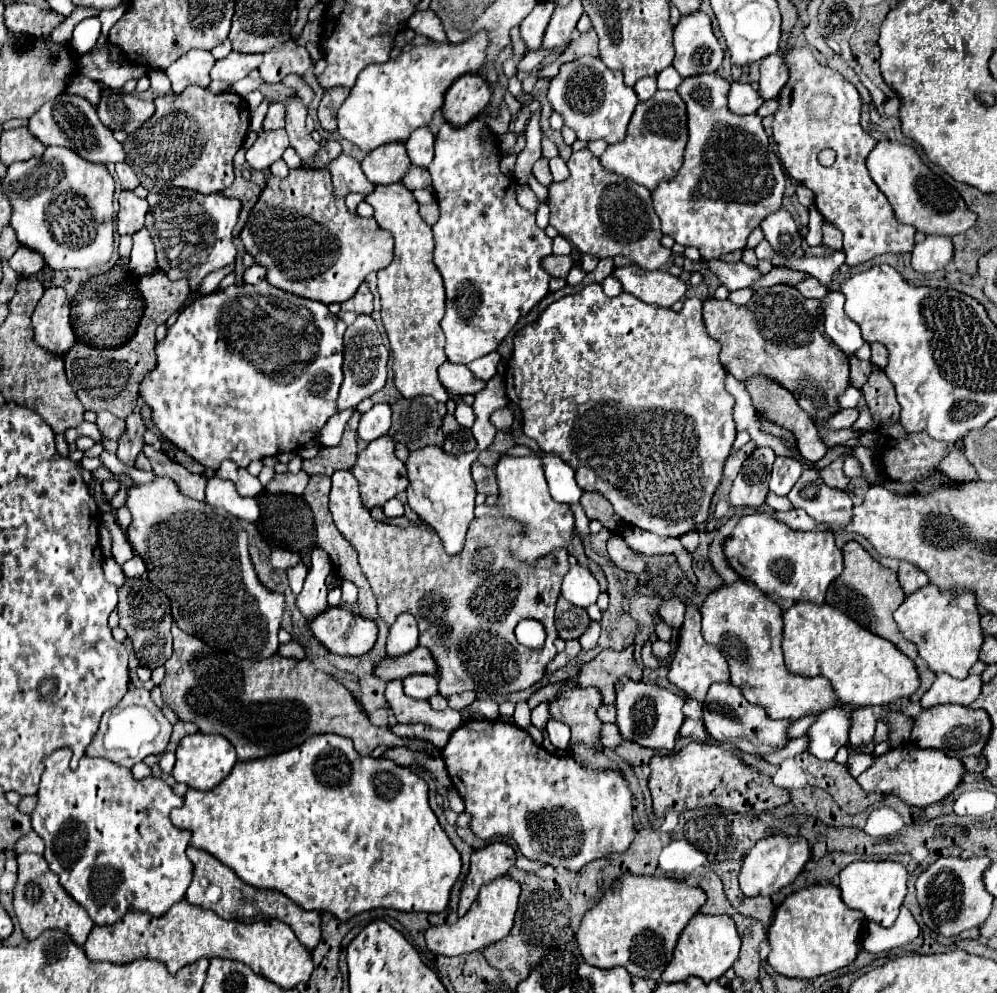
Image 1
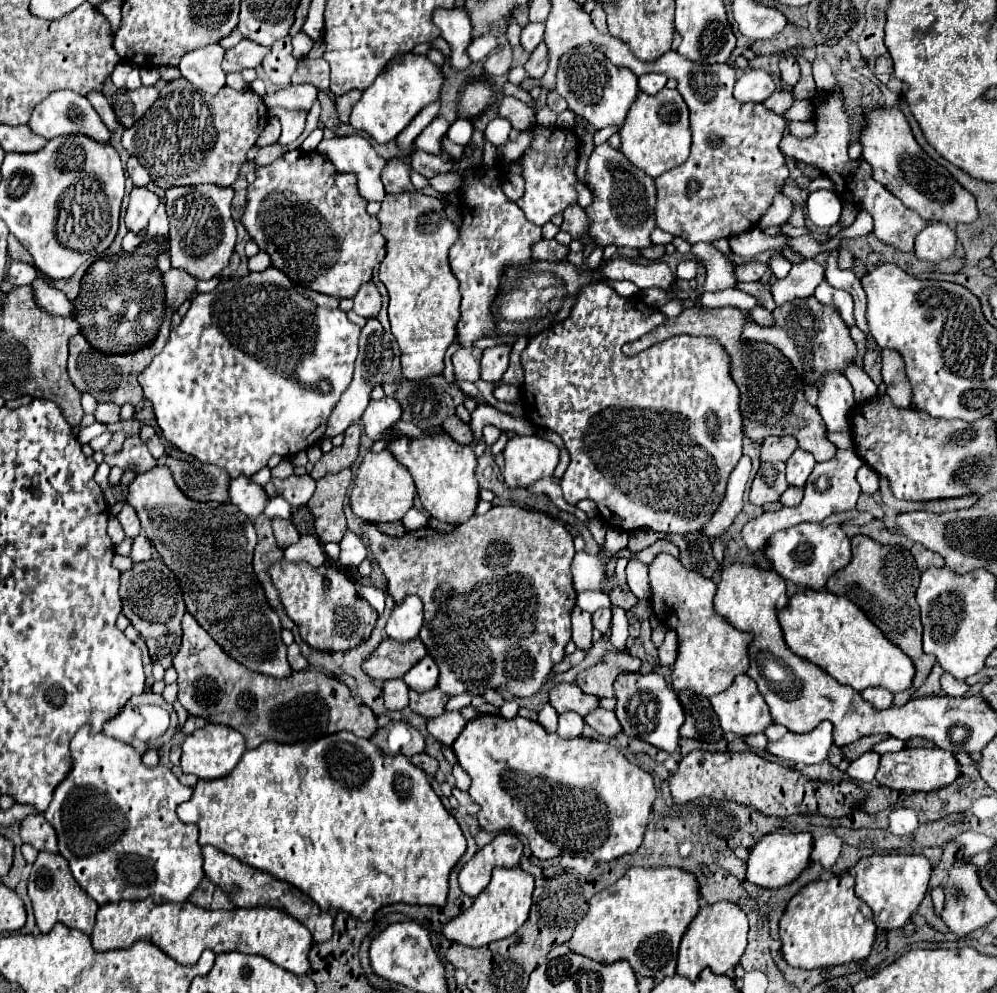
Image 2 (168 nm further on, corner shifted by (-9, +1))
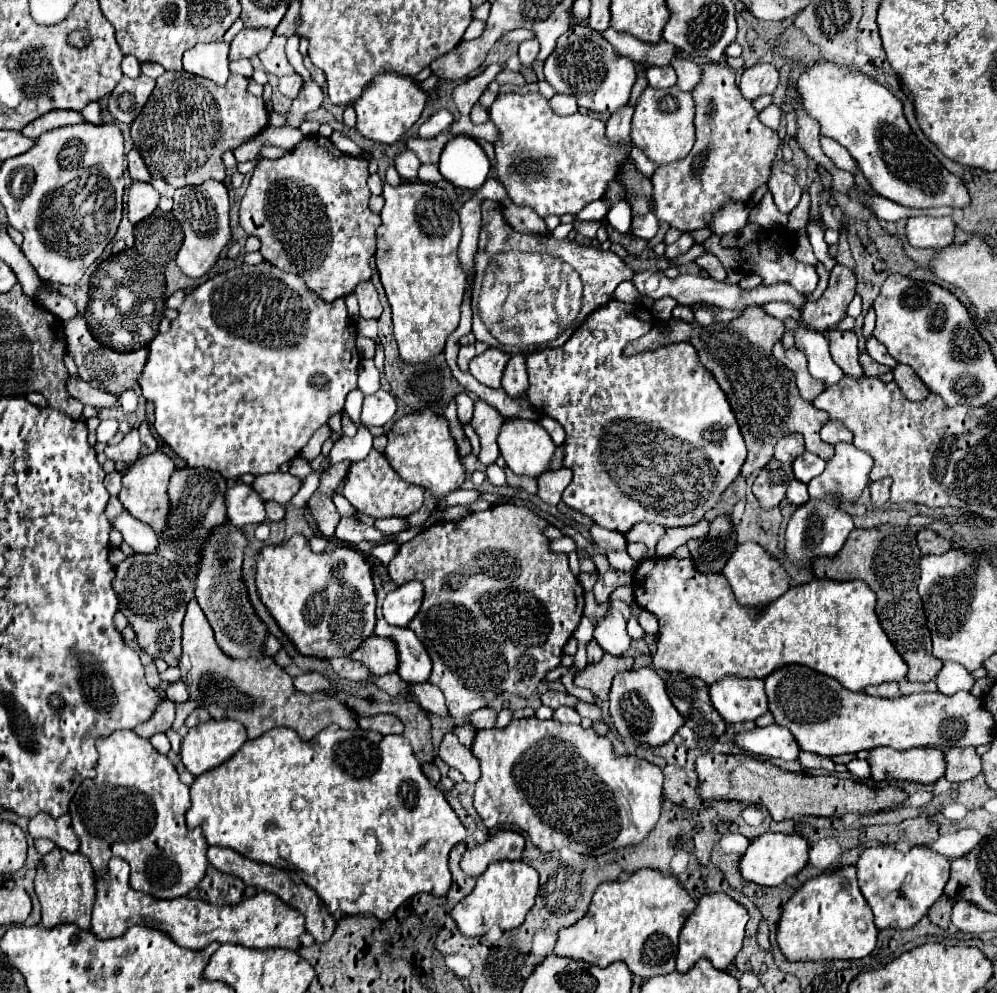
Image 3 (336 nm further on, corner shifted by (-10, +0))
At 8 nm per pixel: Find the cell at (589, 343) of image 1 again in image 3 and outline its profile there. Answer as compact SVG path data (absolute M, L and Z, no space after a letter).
M612 298L608 304L596 308L582 322L582 326L570 336L570 340L564 346L544 348L540 352L532 352L532 354L526 356L526 372L528 372L528 380L530 380L530 386L528 386L530 404L536 404L534 408L538 412L542 412L544 416L550 416L556 422L560 422L564 432L566 432L564 466L570 466L574 476L572 476L572 482L568 484L568 488L562 494L562 502L566 502L570 508L580 510L582 514L590 516L598 526L608 528L608 530L616 530L620 534L626 534L638 522L650 522L650 524L658 524L658 526L664 526L664 528L680 528L680 526L698 524L704 518L704 514L718 504L722 492L734 482L734 478L740 474L742 464L746 460L746 444L744 444L744 438L740 434L736 416L734 416L734 412L728 404L728 398L722 392L716 378L698 362L698 352L690 342L668 344L668 346L662 346L658 350L648 350L648 352L634 354L630 358L626 358L622 354L624 346L630 340L636 340L642 334L650 332L652 322L654 322L654 316L650 314L650 310L646 310L646 306L642 306L642 304L624 304L624 302Z

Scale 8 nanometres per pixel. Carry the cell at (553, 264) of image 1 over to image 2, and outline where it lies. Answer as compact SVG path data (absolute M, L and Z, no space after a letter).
M541 239L539 243L533 243L531 247L531 255L533 259L539 259L539 261L559 261L559 259L565 259L569 249L561 243L557 243L555 239Z

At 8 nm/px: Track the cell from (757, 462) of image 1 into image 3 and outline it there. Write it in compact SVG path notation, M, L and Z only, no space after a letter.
M770 460L756 476L752 484L752 492L758 498L760 506L770 510L782 504L786 498L786 488L794 480L792 464L790 462L778 462Z

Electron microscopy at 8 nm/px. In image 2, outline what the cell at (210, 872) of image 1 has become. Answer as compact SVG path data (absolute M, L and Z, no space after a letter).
M205 845L203 847L203 857L205 857L205 867L203 867L205 875L215 885L219 883L219 887L229 893L231 901L237 907L277 907L277 909L283 909L285 913L293 915L297 921L301 921L303 925L309 927L315 943L323 943L327 939L331 939L331 935L333 935L333 917L329 913L321 911L315 901L311 901L305 893L301 893L291 883L275 879L273 875L269 875L265 871L259 871L255 867L243 865L241 861L237 861L235 857L219 851L213 845Z

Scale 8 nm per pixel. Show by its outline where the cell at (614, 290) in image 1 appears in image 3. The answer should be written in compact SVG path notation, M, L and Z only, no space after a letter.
M622 282L616 292L614 292L614 298L622 300L622 302L638 302L640 300L640 292L636 290L636 286L632 282Z

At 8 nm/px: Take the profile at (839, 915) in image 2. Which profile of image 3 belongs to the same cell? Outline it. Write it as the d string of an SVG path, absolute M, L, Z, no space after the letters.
M842 868L832 874L820 874L800 886L786 902L782 920L778 924L778 946L792 962L818 962L818 960L850 960L864 958L876 946L878 930L874 916L856 884L856 868Z

